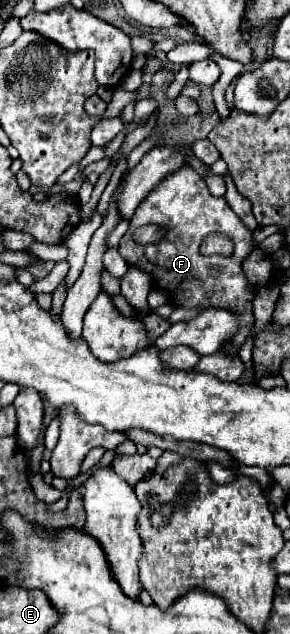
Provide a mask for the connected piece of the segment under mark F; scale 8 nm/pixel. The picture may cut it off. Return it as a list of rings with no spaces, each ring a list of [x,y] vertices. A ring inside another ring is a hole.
[[[185,166],[179,172],[167,176],[161,184],[157,184],[153,192],[137,206],[135,214],[131,216],[131,226],[119,244],[119,252],[127,264],[135,264],[147,274],[151,274],[153,284],[169,292],[173,300],[181,298],[185,308],[219,306],[235,312],[239,320],[243,320],[243,328],[239,328],[239,340],[235,340],[235,344],[227,344],[227,348],[223,348],[225,354],[237,354],[243,340],[251,334],[253,330],[251,300],[255,296],[255,292],[247,286],[247,280],[241,270],[243,258],[253,250],[253,238],[251,232],[243,226],[243,222],[237,216],[231,216],[231,212],[233,210],[227,204],[227,200],[211,196],[203,178],[191,166]],[[143,224],[165,226],[167,228],[165,240],[157,244],[137,244],[133,240],[133,232]],[[213,232],[231,238],[233,254],[229,258],[219,254],[203,256],[199,252],[203,240]]]

